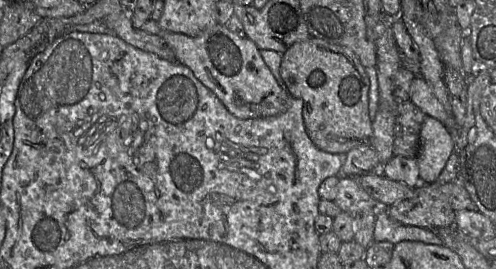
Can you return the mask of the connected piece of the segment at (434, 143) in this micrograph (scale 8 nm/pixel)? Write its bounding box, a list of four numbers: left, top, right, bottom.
[416,115,454,183]

